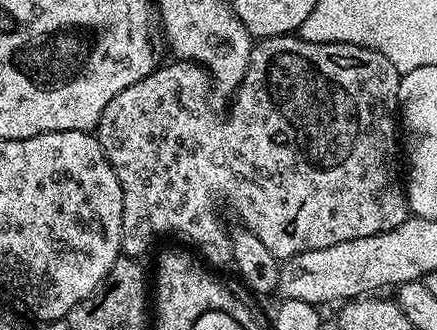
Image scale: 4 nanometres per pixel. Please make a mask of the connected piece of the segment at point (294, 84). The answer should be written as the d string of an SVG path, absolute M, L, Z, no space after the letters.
M289 34L286 36L270 36L261 39L259 43L255 45L250 54L250 62L248 63L248 69L244 75L244 80L240 84L239 88L234 93L234 99L236 101L232 104L232 109L228 112L228 117L225 120L212 120L212 116L208 113L208 90L204 86L203 82L206 82L206 73L199 64L194 64L191 61L177 61L171 62L163 68L163 66L157 67L153 70L149 76L142 78L138 82L134 82L130 86L126 86L126 90L122 90L118 94L114 94L114 98L110 98L110 102L102 110L100 115L100 121L96 123L94 129L94 135L100 142L100 146L104 151L104 157L107 158L110 166L114 170L114 174L118 178L118 182L122 188L122 222L120 226L120 251L123 255L133 258L144 258L144 255L152 248L152 243L155 242L159 236L181 236L184 240L189 240L192 244L197 244L200 247L199 255L203 257L205 261L213 260L214 263L220 264L230 252L229 237L226 232L223 232L210 217L204 216L204 211L208 208L208 196L228 196L228 200L232 203L234 211L240 215L239 223L249 231L253 232L258 238L262 240L262 245L266 246L266 250L270 252L280 262L291 261L292 257L300 256L304 252L310 250L322 250L326 246L338 246L338 242L350 242L354 238L366 238L367 236L376 236L380 232L389 232L394 230L404 220L409 219L410 213L408 211L408 202L402 191L401 181L396 181L396 132L398 136L398 90L400 89L400 73L397 68L390 62L390 58L386 58L382 54L378 54L374 50L369 48L363 48L357 44L315 44L314 42L306 42L300 39L299 35Z

